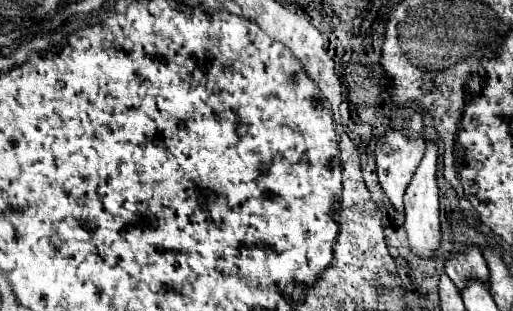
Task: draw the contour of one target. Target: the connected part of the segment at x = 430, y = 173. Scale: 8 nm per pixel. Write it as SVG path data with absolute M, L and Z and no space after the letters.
M434 141L426 143L424 157L416 167L416 173L404 193L404 227L408 231L410 249L416 255L434 255L440 245L440 219L438 219L438 185L436 185L436 165L438 165L438 145Z

